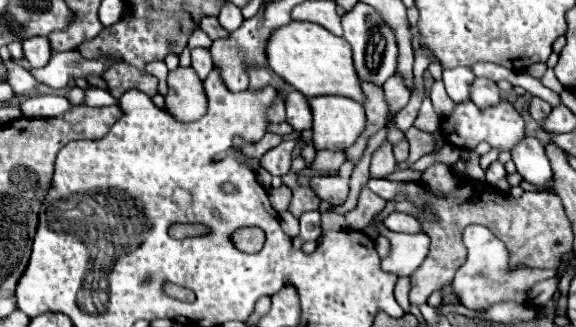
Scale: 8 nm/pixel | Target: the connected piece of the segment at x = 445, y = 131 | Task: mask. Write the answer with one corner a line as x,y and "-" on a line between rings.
466,100
462,104
456,104
452,114
448,114
446,118
442,118
440,122
440,132
444,136
444,140
456,148
466,148
466,150
474,150
478,146
478,142
488,142
490,146
498,148
498,150
510,150
522,136
524,136
524,120
522,116
514,110
514,106
506,100
480,110
472,100

